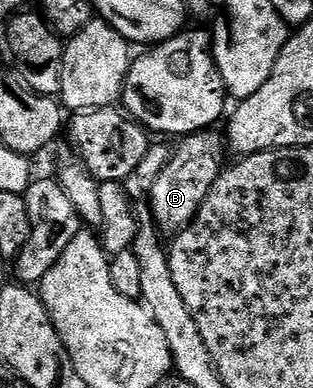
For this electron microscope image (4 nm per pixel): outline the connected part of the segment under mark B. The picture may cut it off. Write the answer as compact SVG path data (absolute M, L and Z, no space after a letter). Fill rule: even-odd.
M217 129L198 130L195 134L185 135L177 147L173 147L168 164L164 164L164 172L156 176L156 180L148 187L148 203L151 214L163 235L173 236L181 232L200 212L200 204L208 200L208 192L212 184L216 184L218 175L224 169L222 157L228 154L228 143Z

